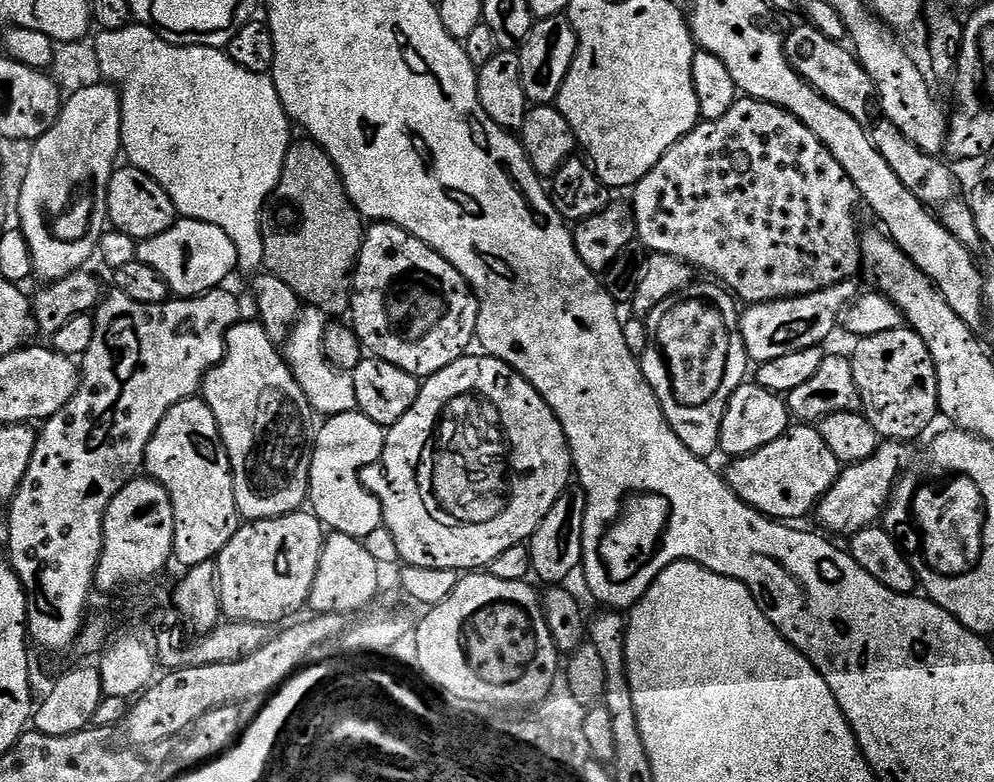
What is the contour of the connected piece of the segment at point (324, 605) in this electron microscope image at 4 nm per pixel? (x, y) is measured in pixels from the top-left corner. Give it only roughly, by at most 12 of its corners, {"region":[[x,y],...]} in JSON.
{"region":[[325,539],[313,613],[349,614],[380,592],[382,565],[359,539]]}

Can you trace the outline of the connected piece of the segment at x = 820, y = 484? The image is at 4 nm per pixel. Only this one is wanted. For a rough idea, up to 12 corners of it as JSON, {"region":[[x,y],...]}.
{"region":[[807,423],[726,471],[752,508],[796,522],[842,471]]}

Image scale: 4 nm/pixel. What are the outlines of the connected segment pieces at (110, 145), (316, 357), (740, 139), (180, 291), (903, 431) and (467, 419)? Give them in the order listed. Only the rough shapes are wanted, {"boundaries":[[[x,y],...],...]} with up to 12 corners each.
{"boundaries":[[[71,93],[34,142],[20,224],[41,281],[97,255],[121,93]],[[305,307],[286,359],[306,398],[327,418],[349,411],[349,381],[324,354],[326,317]],[[740,98],[630,203],[649,253],[745,305],[855,277],[861,199]],[[177,219],[136,259],[180,298],[219,289],[239,262],[226,230]],[[905,326],[850,352],[863,415],[912,442],[940,406],[926,342]],[[506,362],[421,383],[362,473],[407,566],[487,569],[574,476]]]}

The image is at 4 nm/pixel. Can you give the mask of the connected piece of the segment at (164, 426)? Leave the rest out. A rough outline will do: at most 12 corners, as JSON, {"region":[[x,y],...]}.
{"region":[[203,398],[178,402],[143,471],[170,494],[175,563],[215,561],[242,517]]}

